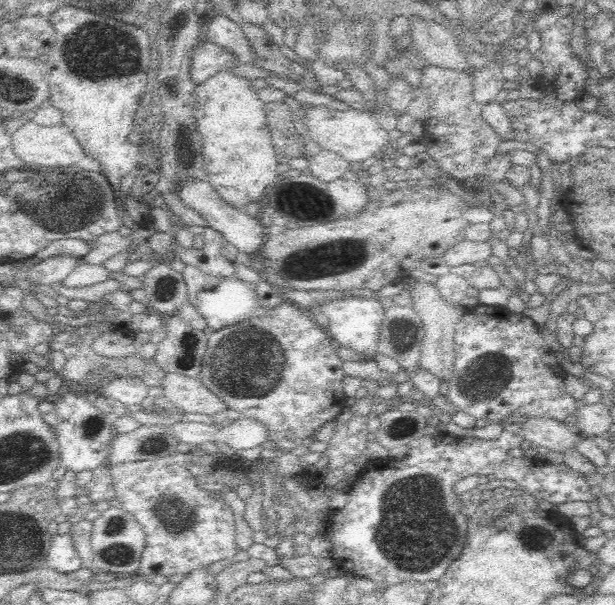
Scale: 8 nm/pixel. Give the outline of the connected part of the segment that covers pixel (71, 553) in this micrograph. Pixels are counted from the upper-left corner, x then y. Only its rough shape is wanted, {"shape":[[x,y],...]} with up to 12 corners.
{"shape":[[67,531],[51,536],[46,567],[61,574],[81,568]]}

